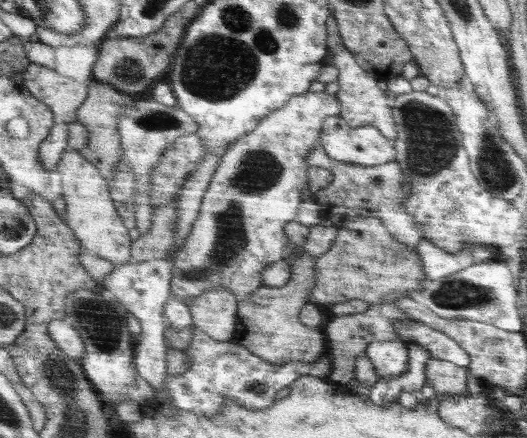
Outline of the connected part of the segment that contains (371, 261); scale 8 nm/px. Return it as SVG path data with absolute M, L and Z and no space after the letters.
M371 215L341 223L334 245L316 259L314 270L316 282L308 294L310 303L315 305L351 300L391 304L395 299L405 298L414 289L422 287L426 279L426 270L422 268L418 251L399 243L386 225Z

